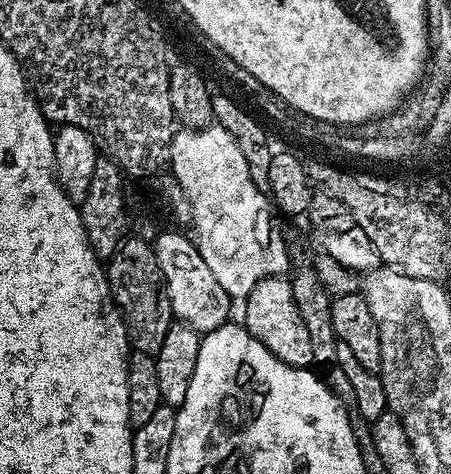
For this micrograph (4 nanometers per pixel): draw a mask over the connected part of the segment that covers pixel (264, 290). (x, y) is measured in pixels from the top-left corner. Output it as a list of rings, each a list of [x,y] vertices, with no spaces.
[[[278,275],[267,276],[266,279],[259,280],[254,290],[250,290],[243,304],[242,323],[244,327],[250,335],[258,338],[258,342],[262,342],[262,346],[270,350],[270,354],[274,354],[274,358],[295,368],[313,367],[313,344],[310,343],[306,323],[302,322],[302,317],[298,314],[294,294],[291,293],[291,279]]]

